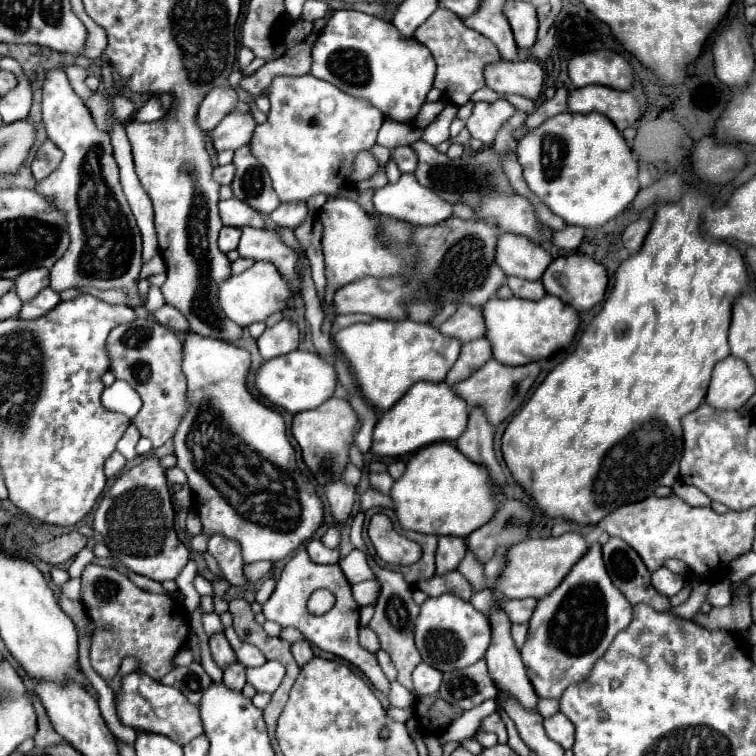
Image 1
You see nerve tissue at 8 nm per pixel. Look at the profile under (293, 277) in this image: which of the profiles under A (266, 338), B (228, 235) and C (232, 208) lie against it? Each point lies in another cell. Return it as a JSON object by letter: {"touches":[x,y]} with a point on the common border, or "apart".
{"A":"apart","B":{"touches":[239,239]},"C":{"touches":[252,226]}}

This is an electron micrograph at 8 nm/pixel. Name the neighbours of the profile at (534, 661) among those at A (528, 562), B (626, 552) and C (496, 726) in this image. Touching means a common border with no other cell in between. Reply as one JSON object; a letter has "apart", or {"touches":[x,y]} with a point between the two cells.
{"A":{"touches":[566,574]},"B":{"touches":[611,579]},"C":"apart"}

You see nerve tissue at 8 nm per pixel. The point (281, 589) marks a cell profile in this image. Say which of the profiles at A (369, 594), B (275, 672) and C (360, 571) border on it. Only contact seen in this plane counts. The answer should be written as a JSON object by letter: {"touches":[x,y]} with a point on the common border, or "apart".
{"A":{"touches":[353,597]},"B":"apart","C":{"touches":[344,574]}}

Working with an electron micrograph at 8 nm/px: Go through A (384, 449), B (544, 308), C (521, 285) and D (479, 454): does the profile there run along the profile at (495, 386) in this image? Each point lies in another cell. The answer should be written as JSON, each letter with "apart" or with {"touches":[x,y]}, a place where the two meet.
{"A":{"touches":[461,398]},"B":{"touches":[512,365]},"C":"apart","D":{"touches":[484,415]}}

